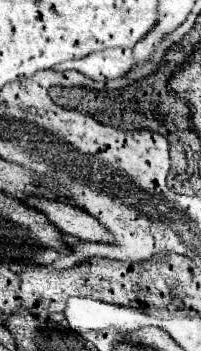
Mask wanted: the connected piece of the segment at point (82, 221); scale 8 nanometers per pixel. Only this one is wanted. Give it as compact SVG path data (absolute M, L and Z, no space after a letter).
M27 198L25 204L47 214L47 218L63 234L71 234L79 240L91 240L91 242L103 242L103 244L109 244L111 240L115 240L111 236L111 232L107 232L107 228L103 228L103 224L99 224L99 220L95 220L91 214L83 212L81 208L61 204L61 202L51 202L45 198Z

